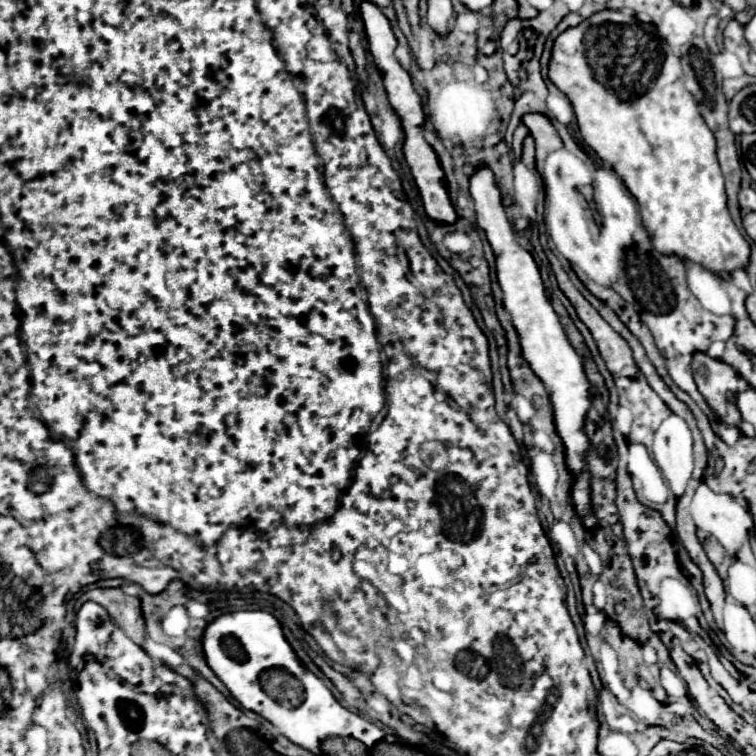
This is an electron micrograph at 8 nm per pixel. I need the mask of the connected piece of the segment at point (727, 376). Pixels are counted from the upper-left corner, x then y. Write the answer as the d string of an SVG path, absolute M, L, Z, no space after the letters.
M707 354L693 356L695 384L711 410L717 414L719 422L741 428L741 412L737 410L737 392L745 388L741 376L725 362L709 358Z

